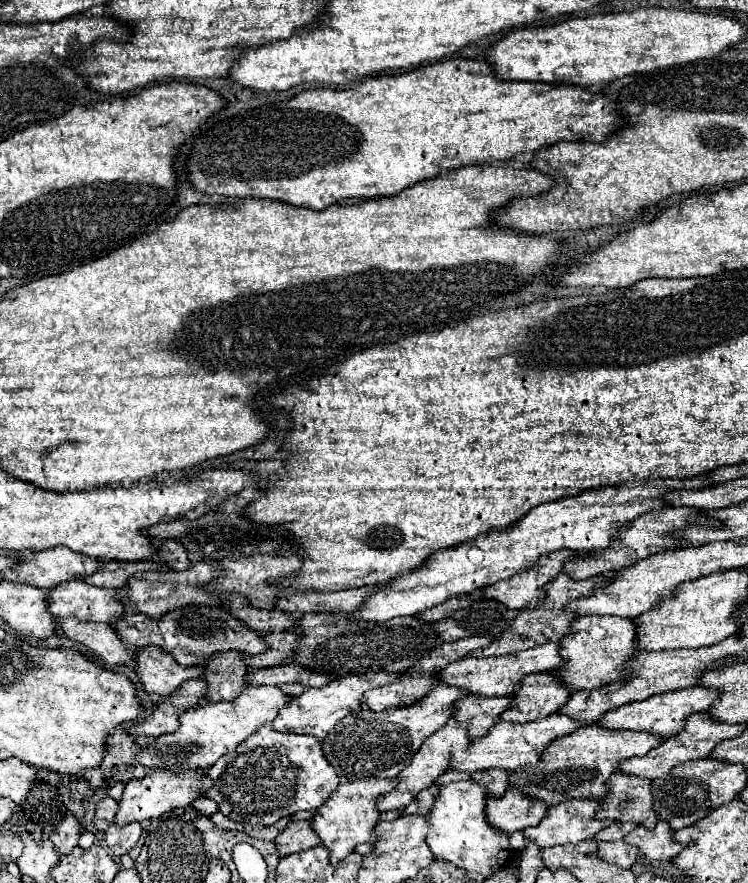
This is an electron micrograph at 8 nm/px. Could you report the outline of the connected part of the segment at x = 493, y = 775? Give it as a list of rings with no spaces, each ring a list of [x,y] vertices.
[[[485,769],[485,771],[475,771],[471,773],[473,781],[485,783],[487,785],[487,793],[489,797],[497,797],[503,795],[507,791],[507,783],[509,783],[509,771],[501,771],[501,769]]]

